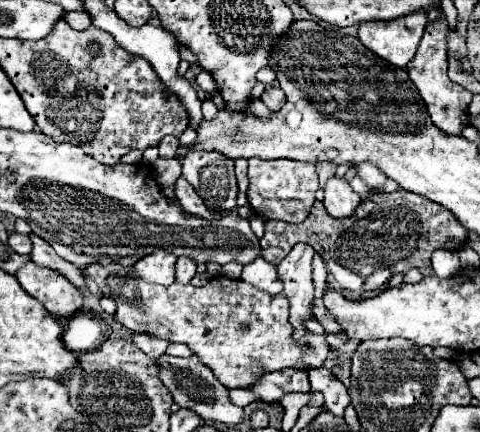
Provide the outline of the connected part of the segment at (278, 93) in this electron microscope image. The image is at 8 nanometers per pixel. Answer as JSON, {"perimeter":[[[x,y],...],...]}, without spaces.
{"perimeter":[[[273,86],[271,90],[265,90],[265,92],[261,94],[261,100],[263,100],[263,104],[265,104],[271,112],[277,112],[277,110],[285,104],[285,94],[283,94],[281,88]]]}

